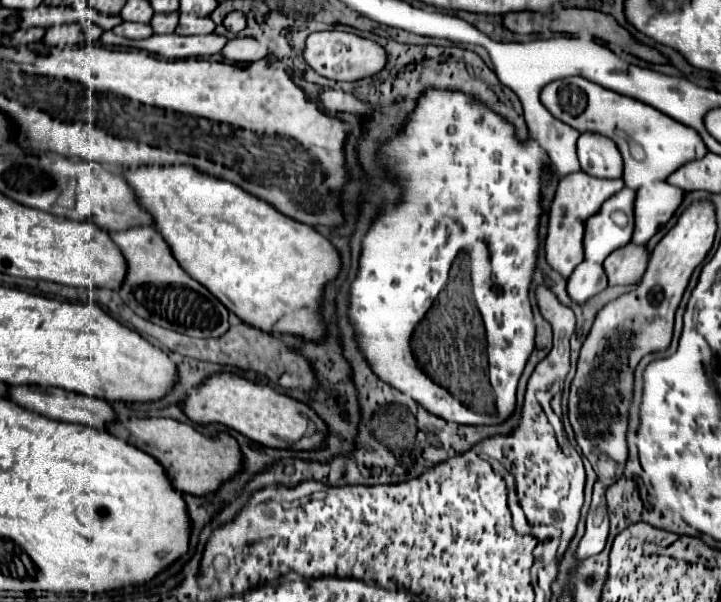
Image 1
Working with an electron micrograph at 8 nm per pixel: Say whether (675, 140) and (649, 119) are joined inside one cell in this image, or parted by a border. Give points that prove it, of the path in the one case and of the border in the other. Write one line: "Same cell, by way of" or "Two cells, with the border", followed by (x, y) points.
Same cell, by way of (662, 131)

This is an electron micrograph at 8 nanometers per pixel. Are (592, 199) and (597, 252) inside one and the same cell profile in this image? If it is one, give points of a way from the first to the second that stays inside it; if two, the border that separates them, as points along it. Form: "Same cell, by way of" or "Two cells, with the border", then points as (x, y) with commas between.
Two cells, with the border (584, 260), (586, 222), (592, 216), (595, 216), (595, 213), (599, 212), (601, 205), (609, 197), (615, 196), (615, 193), (621, 191), (625, 186)

